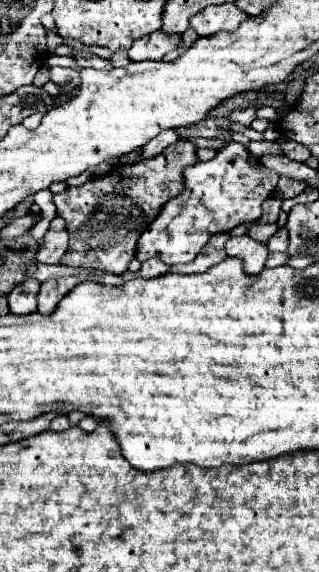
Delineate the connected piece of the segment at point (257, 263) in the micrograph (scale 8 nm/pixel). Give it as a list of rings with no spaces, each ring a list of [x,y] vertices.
[[[241,235],[241,237],[229,237],[225,243],[225,253],[229,257],[241,257],[245,261],[245,271],[247,273],[261,273],[269,255],[269,247],[263,241],[257,241],[249,235]]]

